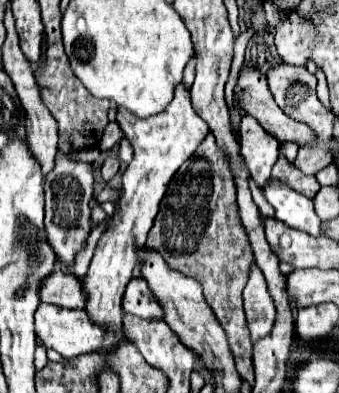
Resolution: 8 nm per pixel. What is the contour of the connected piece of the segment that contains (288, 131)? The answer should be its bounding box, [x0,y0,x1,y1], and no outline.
[234,67,316,145]

